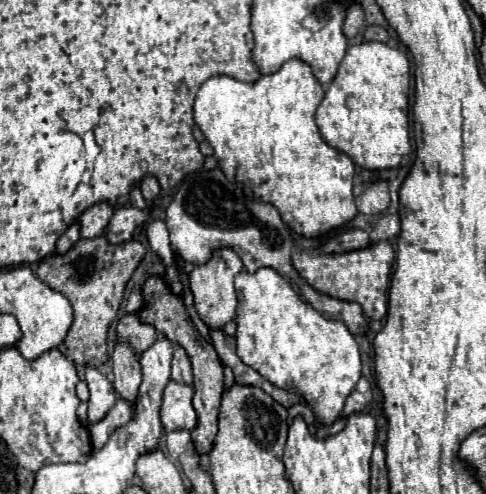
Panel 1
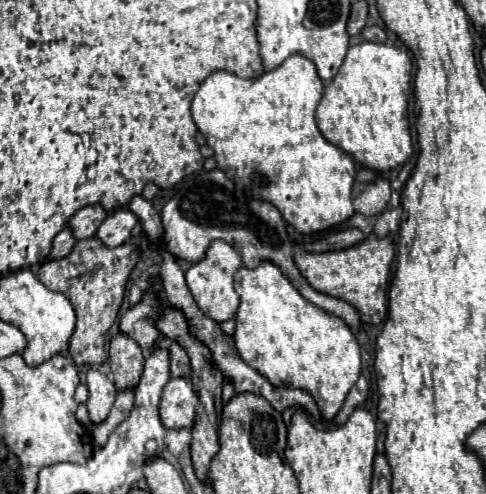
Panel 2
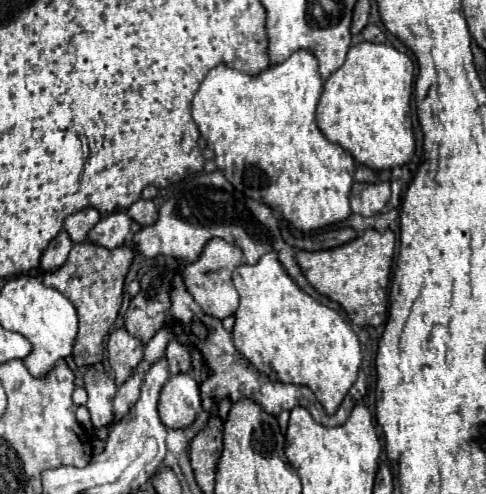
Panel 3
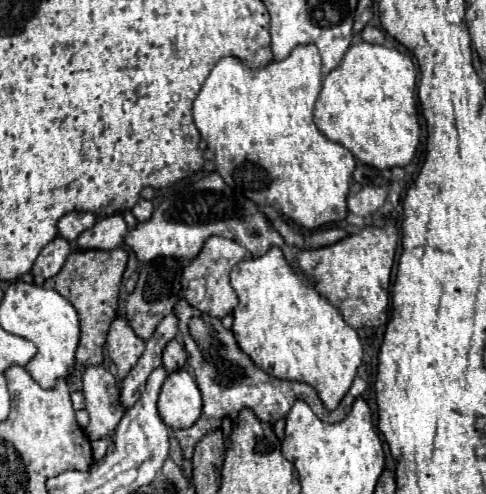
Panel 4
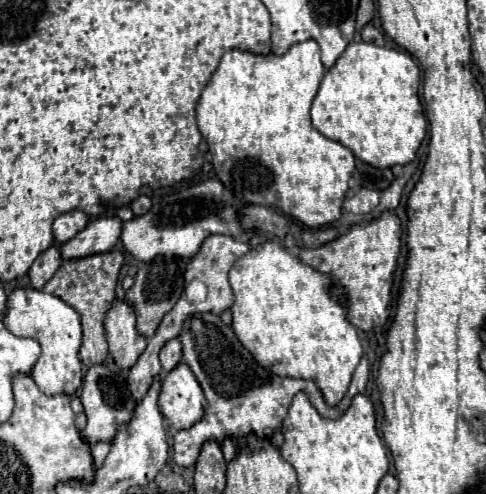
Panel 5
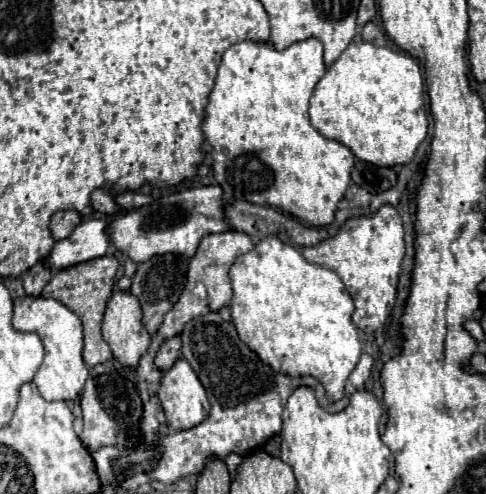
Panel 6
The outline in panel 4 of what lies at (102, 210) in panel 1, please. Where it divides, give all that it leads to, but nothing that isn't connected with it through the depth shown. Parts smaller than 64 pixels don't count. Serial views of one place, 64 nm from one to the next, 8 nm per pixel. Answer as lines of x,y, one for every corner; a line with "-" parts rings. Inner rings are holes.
70,212
70,214
66,214
66,216
60,218
58,232
66,240
74,242
84,230
92,228
94,222
96,222
96,214
92,214
92,212

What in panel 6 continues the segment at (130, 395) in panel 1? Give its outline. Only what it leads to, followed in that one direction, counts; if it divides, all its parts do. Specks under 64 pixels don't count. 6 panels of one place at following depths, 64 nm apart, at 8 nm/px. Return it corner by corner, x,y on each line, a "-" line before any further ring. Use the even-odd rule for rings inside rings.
114,292
102,322
102,336
114,358
122,366
136,366
148,350
150,334
142,326
142,312
136,296
130,292

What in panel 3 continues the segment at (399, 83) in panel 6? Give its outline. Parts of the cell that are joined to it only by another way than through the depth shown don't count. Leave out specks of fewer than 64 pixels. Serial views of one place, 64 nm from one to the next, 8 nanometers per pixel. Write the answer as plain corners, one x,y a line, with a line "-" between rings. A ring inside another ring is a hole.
360,42
348,50
346,62
324,82
324,92
316,108
320,132
334,144
348,150
356,162
372,170
404,166
414,156
414,132
410,120
410,96
414,85
414,64
408,54
374,42

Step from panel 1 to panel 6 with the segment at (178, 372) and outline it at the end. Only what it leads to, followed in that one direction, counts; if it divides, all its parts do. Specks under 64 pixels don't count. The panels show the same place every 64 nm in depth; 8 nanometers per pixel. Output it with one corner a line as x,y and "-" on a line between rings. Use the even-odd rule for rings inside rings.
174,336
174,338
166,340
166,342
160,346
160,350
158,350
158,354
156,354
156,366
164,372
164,370
168,370
178,358
180,358
180,338

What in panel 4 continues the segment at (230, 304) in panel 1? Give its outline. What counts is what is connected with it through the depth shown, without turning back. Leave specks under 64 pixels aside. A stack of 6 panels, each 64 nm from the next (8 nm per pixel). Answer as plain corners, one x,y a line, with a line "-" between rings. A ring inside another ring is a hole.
212,236
206,240
204,248
200,250
200,254
184,268
182,272
181,285
184,290
184,298
188,298
188,302
198,308
200,312
204,314
210,314
214,318
224,318
226,314
230,314
234,310
234,306
238,304
238,296
234,292
234,288
230,286
230,270
242,260
246,258
246,248
236,244
234,240
226,240
222,236
-
192,280
200,280
203,282
206,288
206,296
204,300
199,302
196,300
196,294
194,301
192,301
192,289
188,288
189,283

